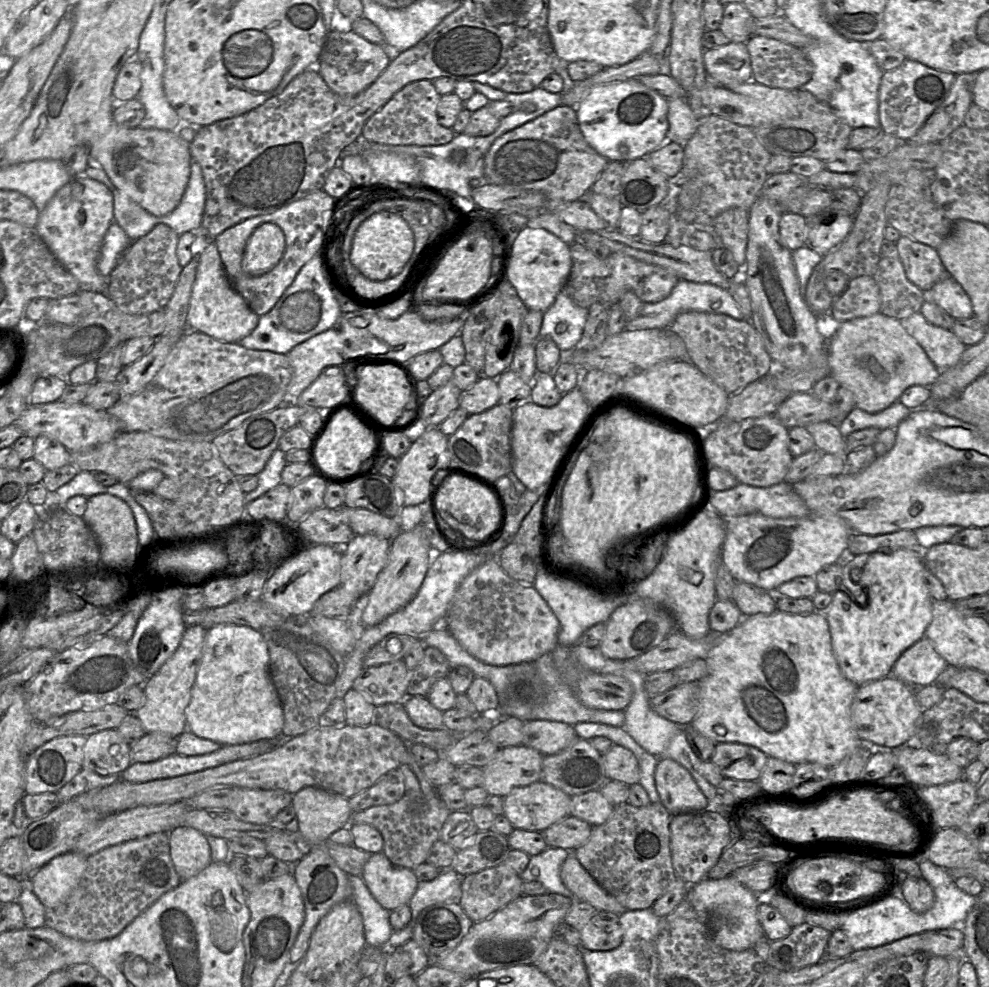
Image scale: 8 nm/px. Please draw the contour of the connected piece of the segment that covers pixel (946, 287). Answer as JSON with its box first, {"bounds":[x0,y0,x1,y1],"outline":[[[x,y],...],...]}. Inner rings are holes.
{"bounds":[924,276,973,320],"outline":[[[947,276],[924,292],[925,300],[940,306],[955,320],[967,319],[973,316],[969,296],[951,276]]]}

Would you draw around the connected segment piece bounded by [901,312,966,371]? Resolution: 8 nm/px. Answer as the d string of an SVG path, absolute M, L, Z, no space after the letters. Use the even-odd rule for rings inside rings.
M921 312L901 320L901 323L939 371L957 364L966 349L964 343L951 330L931 324Z

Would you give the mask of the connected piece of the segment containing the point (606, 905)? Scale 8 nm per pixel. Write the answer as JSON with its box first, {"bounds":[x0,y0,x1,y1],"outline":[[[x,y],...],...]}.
{"bounds":[560,851,627,915],"outline":[[[574,851],[563,862],[560,878],[564,886],[573,893],[574,900],[587,902],[599,912],[621,915],[627,911],[584,869]]]}

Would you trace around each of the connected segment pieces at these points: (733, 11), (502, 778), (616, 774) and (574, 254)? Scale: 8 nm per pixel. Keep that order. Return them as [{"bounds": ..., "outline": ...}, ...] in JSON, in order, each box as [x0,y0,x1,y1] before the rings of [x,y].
[{"bounds":[720,3,754,43],"outline":[[[728,3],[724,5],[720,30],[730,42],[746,43],[752,36],[754,19],[742,3]]]},{"bounds":[482,746,544,797],"outline":[[[509,746],[498,749],[482,768],[482,787],[489,795],[505,797],[517,787],[542,781],[544,755],[528,746]]]},{"bounds":[602,744,639,785],"outline":[[[613,744],[602,757],[607,780],[616,780],[627,785],[639,783],[639,764],[629,749]]]},{"bounds":[564,241,679,309],"outline":[[[580,241],[570,245],[570,253],[572,267],[564,290],[583,308],[588,309],[594,303],[617,305],[627,291],[634,292],[644,303],[657,303],[664,300],[679,281],[667,269],[623,254],[611,253],[607,258],[600,259]]]}]

